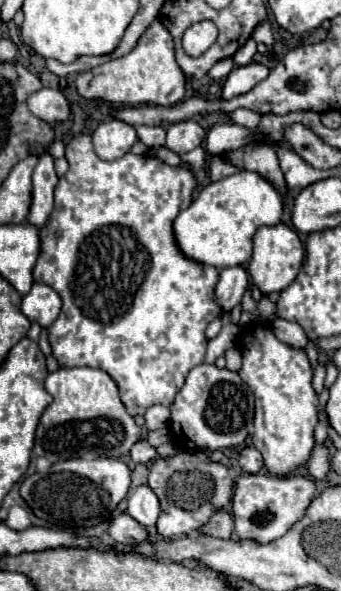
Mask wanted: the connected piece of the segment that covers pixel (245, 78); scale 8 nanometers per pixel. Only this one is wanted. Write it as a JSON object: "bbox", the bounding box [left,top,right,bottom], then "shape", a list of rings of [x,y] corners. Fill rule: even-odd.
{"bbox":[223,64,269,98],"shape":[[[247,64],[247,66],[237,66],[233,68],[233,72],[227,76],[225,84],[223,84],[223,98],[235,98],[239,94],[249,92],[253,86],[257,86],[257,82],[265,80],[269,76],[269,68],[263,64]]]}

